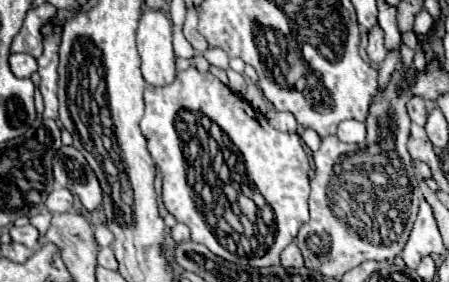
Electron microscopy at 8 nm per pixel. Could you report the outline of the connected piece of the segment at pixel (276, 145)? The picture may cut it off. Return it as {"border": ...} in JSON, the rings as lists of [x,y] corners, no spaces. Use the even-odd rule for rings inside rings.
{"border":[[[188,68],[184,72],[176,74],[176,80],[170,86],[154,88],[146,86],[144,90],[144,102],[146,112],[140,122],[140,128],[144,136],[148,138],[148,150],[156,162],[156,166],[162,172],[162,200],[170,214],[176,216],[178,222],[184,222],[192,230],[192,240],[198,244],[204,244],[210,252],[216,256],[234,262],[234,264],[250,264],[250,266],[278,266],[280,252],[296,238],[298,228],[308,220],[308,158],[302,148],[302,140],[298,134],[284,134],[268,126],[266,118],[260,112],[254,112],[252,106],[234,94],[228,86],[224,86],[216,76],[210,72],[200,74],[196,68]],[[180,110],[200,110],[206,114],[212,122],[216,122],[222,132],[228,134],[228,138],[236,144],[238,152],[244,158],[246,174],[256,184],[258,192],[266,198],[266,202],[272,206],[276,216],[276,236],[274,244],[264,250],[264,254],[256,254],[256,258],[248,256],[236,256],[230,254],[224,246],[218,244],[216,236],[208,228],[204,216],[196,210],[194,192],[192,186],[188,186],[186,180],[186,164],[184,164],[184,152],[180,144],[180,136],[176,134],[174,120]]]}

